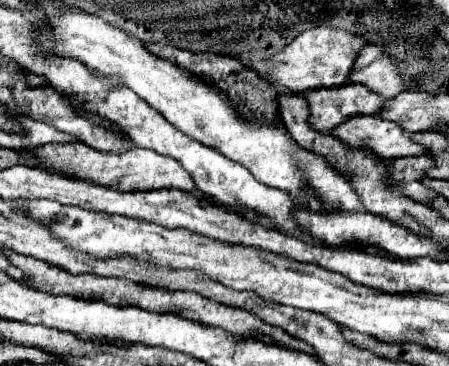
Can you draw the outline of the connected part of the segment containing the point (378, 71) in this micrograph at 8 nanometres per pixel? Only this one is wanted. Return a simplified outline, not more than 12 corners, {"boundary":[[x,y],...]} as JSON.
{"boundary":[[366,45],[350,81],[392,99],[410,91],[380,45]]}

